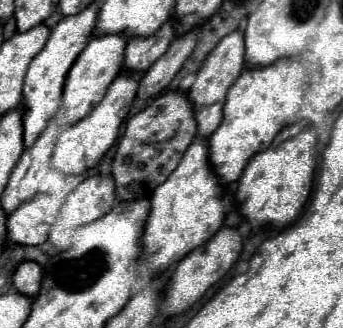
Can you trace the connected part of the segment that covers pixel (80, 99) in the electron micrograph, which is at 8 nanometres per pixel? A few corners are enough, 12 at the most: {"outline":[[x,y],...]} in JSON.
{"outline":[[125,34],[93,36],[63,88],[63,122],[81,120],[121,72]]}

